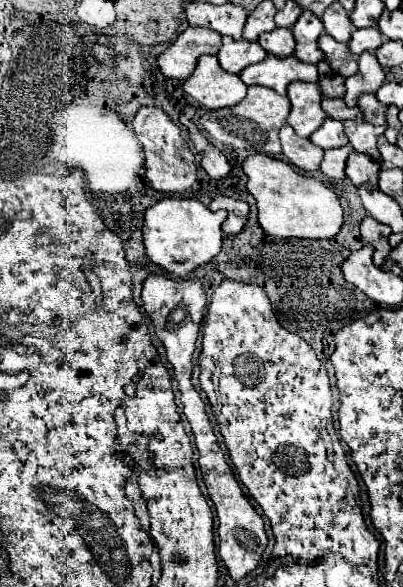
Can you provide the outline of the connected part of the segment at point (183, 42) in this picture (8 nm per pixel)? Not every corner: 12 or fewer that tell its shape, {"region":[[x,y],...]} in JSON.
{"region":[[190,26],[158,56],[164,76],[186,80],[222,36]]}

